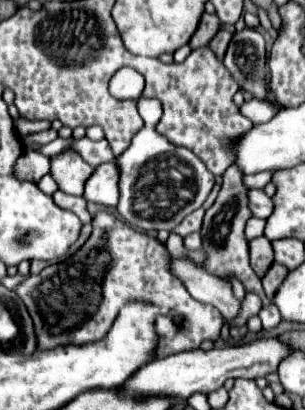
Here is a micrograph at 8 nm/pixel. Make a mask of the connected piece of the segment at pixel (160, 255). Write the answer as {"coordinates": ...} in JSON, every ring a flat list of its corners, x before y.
{"coordinates":[[98,212,92,226,92,236,74,256,46,266,40,274,28,276,16,286,16,294,32,316,38,350,102,340,126,302,146,302,182,318,182,324,174,324,170,314,160,316,164,324,158,328,156,358,194,350,204,340,216,342,220,338,222,314,214,306,194,300,182,282,170,274,166,268,168,250,164,244,128,228,126,222,108,212]]}

